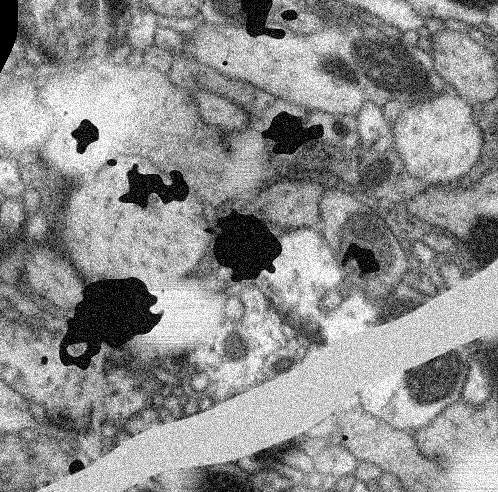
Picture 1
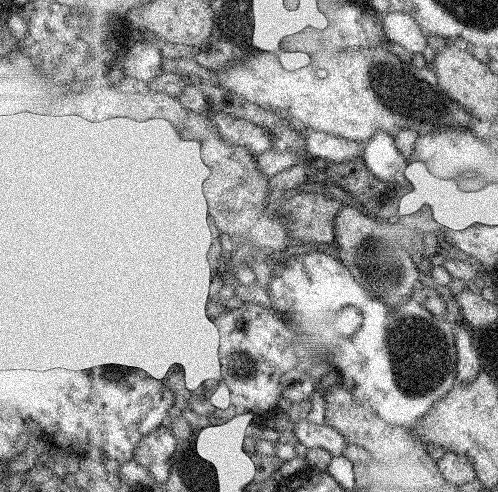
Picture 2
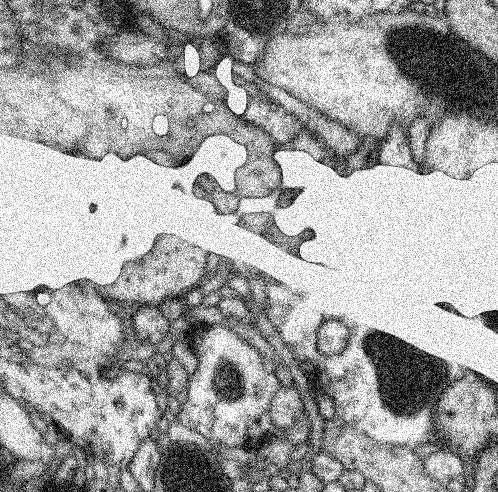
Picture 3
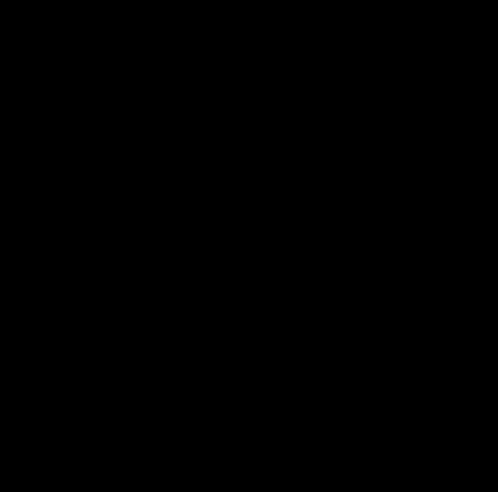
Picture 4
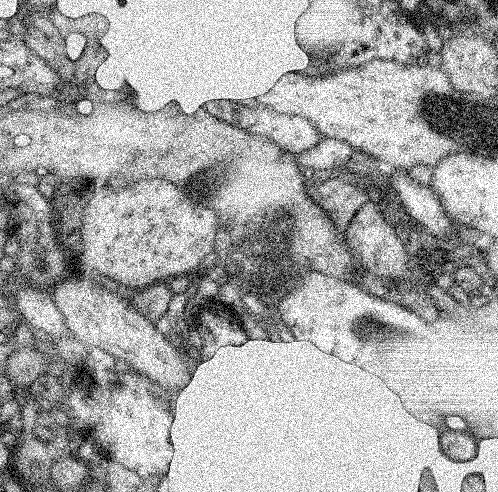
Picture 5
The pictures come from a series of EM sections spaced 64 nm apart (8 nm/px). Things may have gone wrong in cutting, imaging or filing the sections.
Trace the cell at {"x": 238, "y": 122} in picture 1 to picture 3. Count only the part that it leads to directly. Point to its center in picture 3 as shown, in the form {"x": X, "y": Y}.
{"x": 282, "y": 126}

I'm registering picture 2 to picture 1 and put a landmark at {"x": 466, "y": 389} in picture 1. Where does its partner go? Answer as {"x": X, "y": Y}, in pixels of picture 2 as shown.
{"x": 455, "y": 377}

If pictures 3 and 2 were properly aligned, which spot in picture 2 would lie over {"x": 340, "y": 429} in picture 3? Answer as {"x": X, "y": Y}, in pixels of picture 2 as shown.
{"x": 348, "y": 405}

